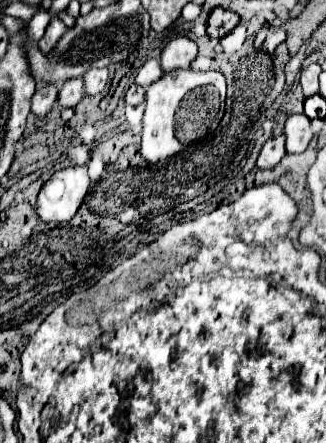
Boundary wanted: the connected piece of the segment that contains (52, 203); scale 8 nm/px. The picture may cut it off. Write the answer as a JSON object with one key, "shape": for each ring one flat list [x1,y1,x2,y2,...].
{"shape":[[75,165,53,173,41,187,37,199,37,213,43,221,65,223,71,221,81,207,89,189,87,165]]}

